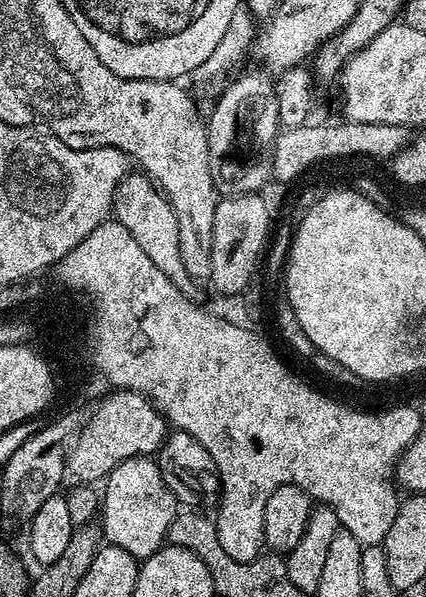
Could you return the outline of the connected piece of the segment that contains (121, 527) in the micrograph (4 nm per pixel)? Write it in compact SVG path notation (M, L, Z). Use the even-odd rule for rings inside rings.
M134 456L121 462L107 475L101 488L101 527L106 543L129 550L140 562L146 560L164 547L169 526L177 515L175 503L175 491L167 485L152 457Z

